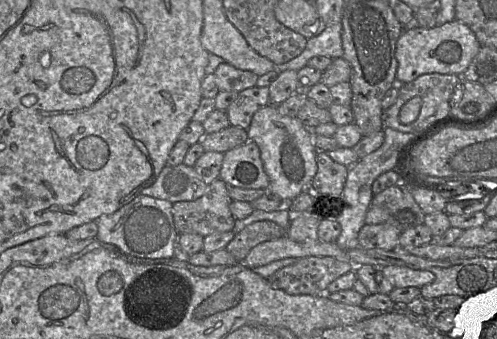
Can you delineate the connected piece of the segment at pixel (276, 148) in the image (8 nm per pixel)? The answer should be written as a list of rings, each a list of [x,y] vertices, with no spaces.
[[[270,103],[260,108],[253,115],[247,134],[249,140],[259,147],[261,160],[270,181],[270,188],[267,192],[279,196],[286,205],[301,193],[311,190],[311,183],[317,172],[317,149],[309,128],[305,127],[297,118],[281,114],[277,109],[277,105]]]

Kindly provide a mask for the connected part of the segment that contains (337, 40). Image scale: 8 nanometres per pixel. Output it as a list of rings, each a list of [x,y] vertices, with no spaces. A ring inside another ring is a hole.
[[[341,22],[327,24],[326,28],[319,35],[307,40],[304,51],[296,58],[287,63],[276,65],[274,71],[278,74],[286,70],[299,71],[307,66],[309,60],[315,56],[325,56],[332,59],[343,56]]]

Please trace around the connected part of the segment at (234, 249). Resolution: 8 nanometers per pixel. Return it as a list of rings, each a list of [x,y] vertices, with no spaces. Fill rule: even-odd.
[[[256,221],[236,232],[225,250],[237,262],[243,262],[244,258],[255,246],[266,241],[278,239],[284,235],[285,231],[275,222]]]

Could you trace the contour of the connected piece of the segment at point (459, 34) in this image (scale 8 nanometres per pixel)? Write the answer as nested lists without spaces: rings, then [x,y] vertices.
[[[456,19],[433,28],[405,29],[396,44],[395,56],[398,62],[396,79],[409,83],[424,74],[462,75],[481,46],[473,31]]]

